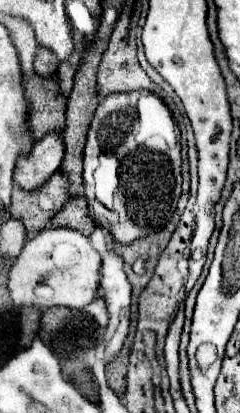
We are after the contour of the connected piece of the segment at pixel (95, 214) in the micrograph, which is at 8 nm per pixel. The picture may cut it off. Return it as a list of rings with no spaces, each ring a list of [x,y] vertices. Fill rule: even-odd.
[[[120,92],[120,94],[108,94],[106,98],[100,100],[94,120],[90,124],[90,132],[86,138],[86,148],[84,148],[84,198],[88,202],[88,214],[94,220],[98,228],[106,228],[112,238],[118,244],[132,244],[144,236],[150,236],[152,232],[164,230],[164,226],[170,222],[178,198],[180,198],[180,184],[182,184],[182,174],[180,174],[180,144],[176,144],[168,152],[154,152],[144,148],[142,144],[136,142],[134,138],[134,122],[136,122],[136,100],[142,96],[142,92]],[[116,168],[116,180],[118,180],[118,190],[124,190],[124,208],[120,212],[106,208],[100,204],[94,196],[96,192],[96,180],[94,174],[98,172],[112,172]]]

